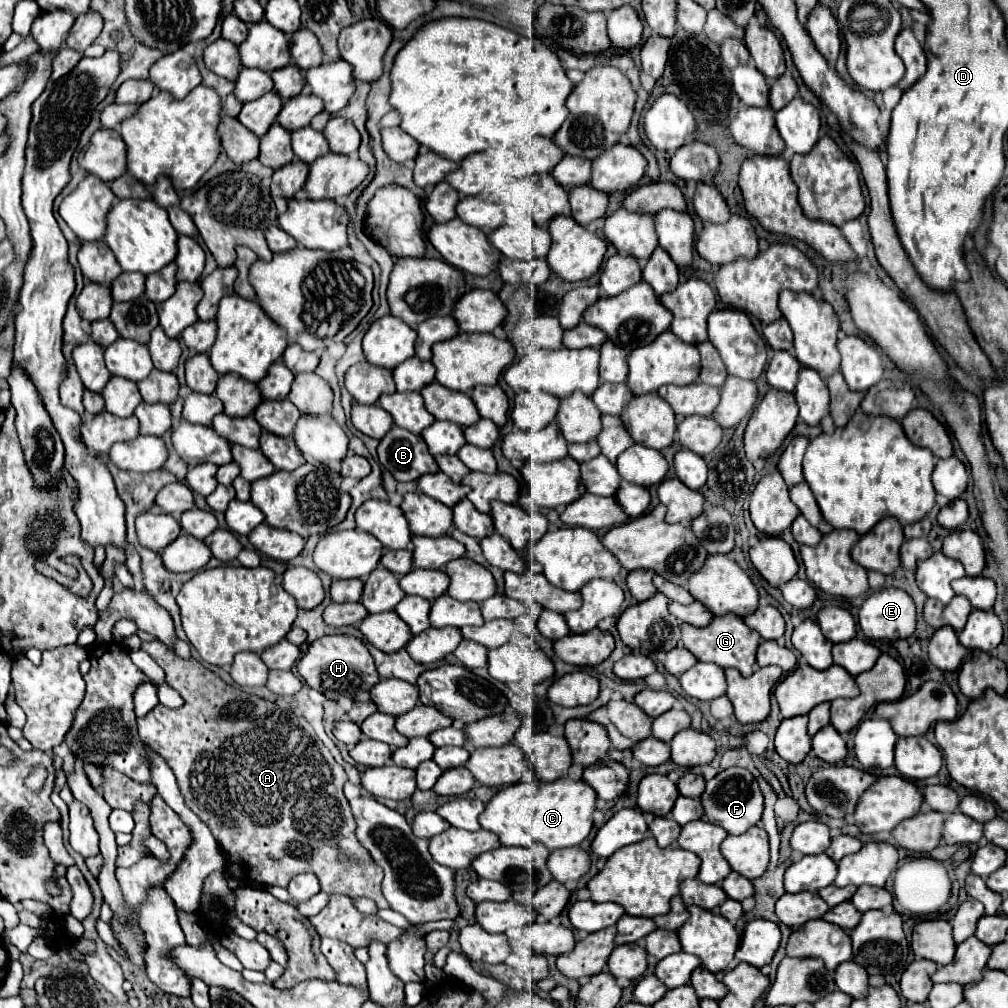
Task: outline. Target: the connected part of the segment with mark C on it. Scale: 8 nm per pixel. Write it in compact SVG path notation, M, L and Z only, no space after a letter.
M535 776L534 782L530 782L530 784L518 782L518 784L512 784L512 786L502 788L502 790L486 804L486 810L480 814L480 826L482 826L484 830L494 832L494 834L500 838L500 842L502 842L504 846L526 846L526 844L532 840L532 842L542 842L548 850L558 850L558 848L578 846L578 844L590 834L590 830L592 830L592 812L594 812L594 810L596 810L596 792L594 792L594 788L590 788L586 782L582 782L582 780L572 780L572 778L568 778L568 776L562 776L562 778L558 778L558 780L552 782L540 782Z

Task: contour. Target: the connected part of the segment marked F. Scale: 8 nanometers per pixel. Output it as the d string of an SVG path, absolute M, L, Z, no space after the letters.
M728 768L718 772L712 780L706 782L706 790L700 800L706 820L722 826L728 834L744 834L748 828L760 822L764 810L764 796L758 788L758 782L746 768Z

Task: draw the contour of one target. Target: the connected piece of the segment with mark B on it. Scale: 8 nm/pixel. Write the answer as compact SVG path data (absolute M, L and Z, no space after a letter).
M392 426L378 446L380 464L398 480L412 482L424 474L438 472L436 460L430 456L422 436Z

